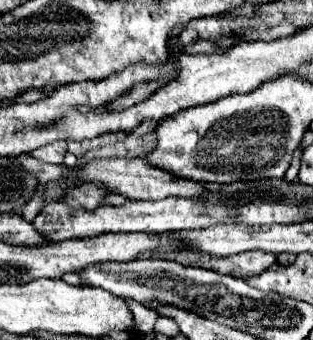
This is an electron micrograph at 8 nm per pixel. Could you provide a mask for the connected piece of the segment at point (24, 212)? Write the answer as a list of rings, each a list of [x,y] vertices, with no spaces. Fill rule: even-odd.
[[[39,189],[34,193],[32,199],[23,206],[19,215],[21,215],[24,220],[31,223],[36,215],[42,210],[43,202],[43,190]]]

